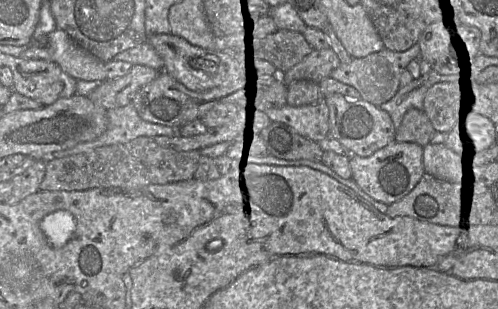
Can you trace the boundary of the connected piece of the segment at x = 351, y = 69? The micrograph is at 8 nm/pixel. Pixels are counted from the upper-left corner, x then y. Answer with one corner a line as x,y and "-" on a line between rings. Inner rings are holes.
419,44
406,52
394,52
384,49
364,58
354,58
349,64
341,64
331,73
331,77
354,87
360,93
362,100
380,107
396,96
401,88
401,76
405,71
408,71
409,64
421,59
422,53

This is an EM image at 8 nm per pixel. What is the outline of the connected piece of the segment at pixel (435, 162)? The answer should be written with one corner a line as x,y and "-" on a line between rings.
430,142
423,147
425,173
436,178
454,181
465,180
474,175
475,162
460,155
441,143

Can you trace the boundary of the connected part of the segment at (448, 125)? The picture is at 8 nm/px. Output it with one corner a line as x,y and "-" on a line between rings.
438,83
425,94
423,111
437,132
447,134
470,113
468,88

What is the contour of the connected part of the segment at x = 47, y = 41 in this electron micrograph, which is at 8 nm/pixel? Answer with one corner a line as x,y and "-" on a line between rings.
58,28
38,40
31,41
20,58
54,62
75,80
106,80
104,63
80,48
66,32

